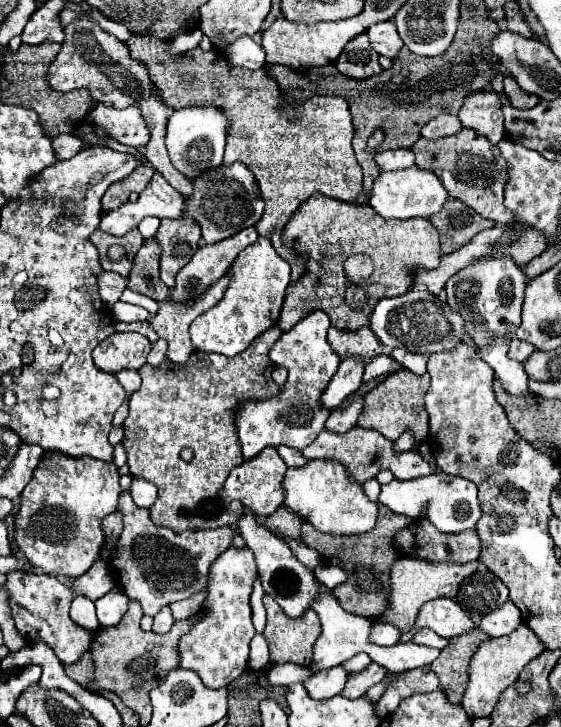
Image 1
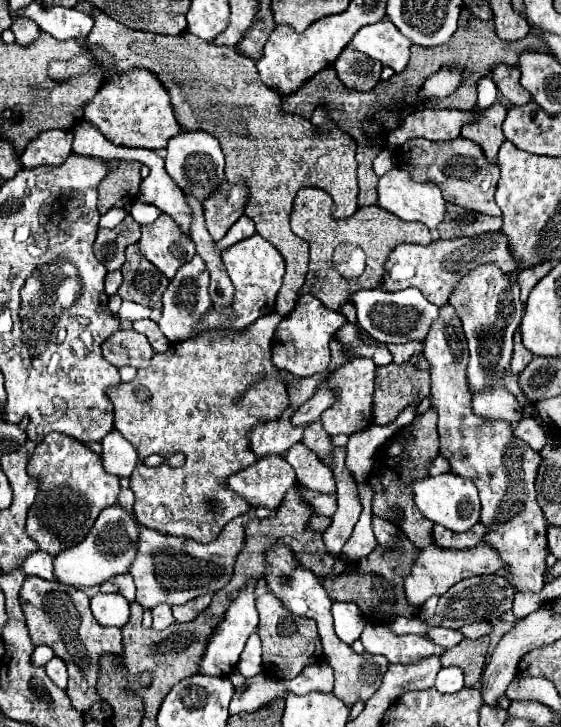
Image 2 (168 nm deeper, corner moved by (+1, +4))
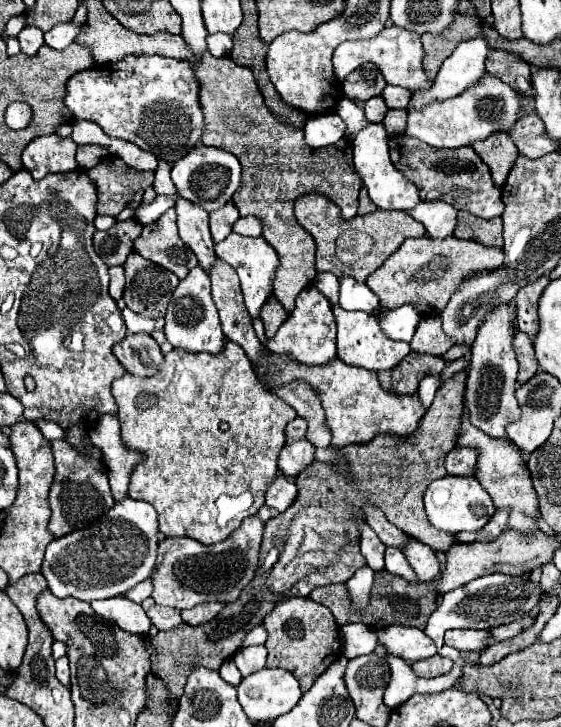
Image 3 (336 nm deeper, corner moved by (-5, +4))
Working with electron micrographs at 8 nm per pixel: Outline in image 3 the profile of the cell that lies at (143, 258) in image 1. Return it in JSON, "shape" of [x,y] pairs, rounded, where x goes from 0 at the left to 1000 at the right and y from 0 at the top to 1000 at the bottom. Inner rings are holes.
{"shape":[[[232,348],[225,362],[225,422],[260,436],[282,439],[296,433],[296,420],[317,392],[317,381],[299,370],[257,356],[250,348]]]}

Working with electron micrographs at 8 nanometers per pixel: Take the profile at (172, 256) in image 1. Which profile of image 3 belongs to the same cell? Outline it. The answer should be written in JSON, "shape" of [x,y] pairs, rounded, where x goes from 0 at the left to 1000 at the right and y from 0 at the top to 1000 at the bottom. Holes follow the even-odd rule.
{"shape":[[[299,287],[278,307],[257,309],[253,323],[239,331],[239,345],[257,356],[296,367],[317,384],[328,384],[335,373],[353,365],[346,345],[317,323],[310,287]]]}

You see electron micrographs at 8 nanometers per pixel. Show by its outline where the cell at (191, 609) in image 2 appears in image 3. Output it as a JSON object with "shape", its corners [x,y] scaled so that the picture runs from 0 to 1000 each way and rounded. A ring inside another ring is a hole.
{"shape":[[[357,829],[342,838],[328,838],[321,846],[324,846],[324,854],[335,860],[360,860],[381,851],[392,843],[392,838],[396,838],[396,829]]]}

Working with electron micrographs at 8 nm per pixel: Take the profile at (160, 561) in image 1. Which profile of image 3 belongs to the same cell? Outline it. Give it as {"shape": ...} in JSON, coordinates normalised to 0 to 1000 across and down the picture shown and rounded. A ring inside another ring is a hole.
{"shape":[[[449,708],[431,717],[431,722],[406,736],[396,747],[360,750],[349,741],[332,739],[296,739],[282,747],[282,772],[275,788],[267,791],[275,813],[271,824],[278,832],[296,832],[310,838],[342,838],[360,827],[421,827],[428,813],[449,799],[460,783],[460,755],[467,747],[471,719]]]}

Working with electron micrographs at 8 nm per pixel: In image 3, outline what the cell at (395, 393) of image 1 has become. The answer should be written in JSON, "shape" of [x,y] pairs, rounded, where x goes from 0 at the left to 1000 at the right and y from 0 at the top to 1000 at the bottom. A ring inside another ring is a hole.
{"shape":[[[727,486],[727,491],[692,510],[674,510],[674,521],[681,535],[706,541],[706,543],[734,543],[745,538],[745,527],[759,516],[784,516],[791,508],[788,491],[752,488],[752,486]]]}

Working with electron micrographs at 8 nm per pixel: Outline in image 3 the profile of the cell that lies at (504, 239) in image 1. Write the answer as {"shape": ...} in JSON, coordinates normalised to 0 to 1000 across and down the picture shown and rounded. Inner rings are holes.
{"shape":[[[770,326],[724,329],[713,343],[656,381],[652,392],[677,409],[684,425],[706,425],[720,417],[734,417],[752,431],[784,431],[802,414],[802,406],[813,403],[834,381],[891,370],[895,362],[898,345],[891,340],[866,340],[848,331],[813,326],[795,326],[791,331],[774,331]]]}

